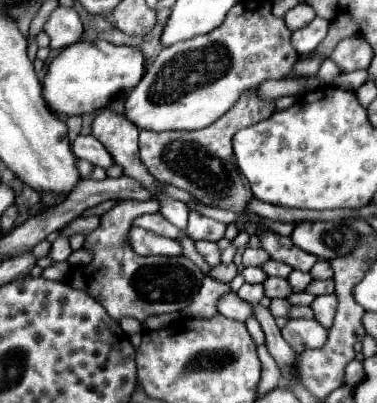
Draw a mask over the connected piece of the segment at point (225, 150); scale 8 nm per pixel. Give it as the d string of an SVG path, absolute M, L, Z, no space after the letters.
M253 90L241 96L241 102L237 102L237 106L229 110L229 114L221 116L217 122L213 122L213 126L207 126L205 130L195 130L195 132L141 130L139 132L141 162L147 166L149 174L155 176L159 182L171 182L181 190L189 190L205 204L233 210L237 214L251 214L245 210L251 190L245 176L237 170L231 140L235 132L269 118L273 112L275 112L275 104L261 102Z

